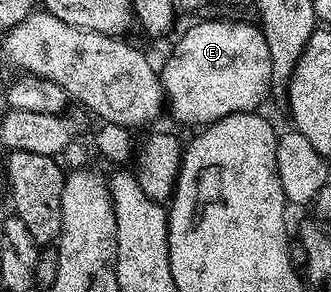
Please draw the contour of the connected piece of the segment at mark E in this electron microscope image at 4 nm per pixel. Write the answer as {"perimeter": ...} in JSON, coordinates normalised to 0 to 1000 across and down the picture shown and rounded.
{"perimeter":[[[601,68],[544,134],[532,144],[532,161],[520,171],[520,188],[495,212],[495,240],[480,243],[483,284],[495,291],[495,332],[502,339],[505,373],[520,373],[520,390],[556,432],[592,432],[613,438],[637,432],[656,404],[680,404],[698,390],[758,390],[789,373],[785,360],[798,342],[810,342],[822,301],[822,223],[816,219],[816,164],[804,164],[804,123],[782,86],[755,75],[668,75],[662,68]]]}

